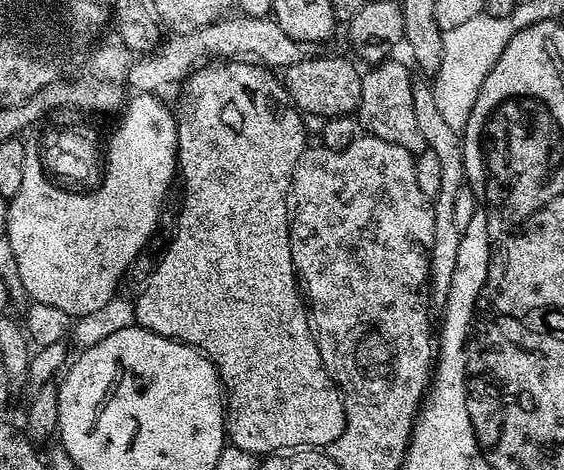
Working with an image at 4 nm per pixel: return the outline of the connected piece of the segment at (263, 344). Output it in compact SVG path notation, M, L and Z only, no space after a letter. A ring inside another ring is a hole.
M228 60L225 62L207 62L193 74L186 77L181 85L182 93L176 104L178 122L178 171L180 184L182 180L182 205L178 208L178 229L166 248L166 253L158 260L158 265L150 272L142 293L134 300L134 318L137 327L146 328L161 336L169 336L181 344L191 344L203 352L218 369L218 378L224 389L224 411L226 414L226 434L229 443L240 450L248 450L255 454L273 454L299 448L325 449L340 438L346 425L346 411L342 405L342 397L330 376L326 373L324 362L320 358L318 341L314 339L307 305L300 295L300 285L296 279L292 250L290 249L290 218L288 215L288 197L290 195L290 179L296 162L308 147L306 128L302 125L303 113L299 112L290 98L281 79L278 80L273 71L263 68L261 64L245 64ZM198 194L214 194L226 204L224 218L202 218L198 210Z

